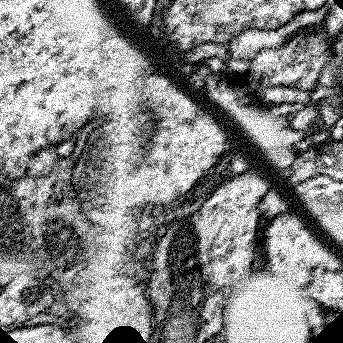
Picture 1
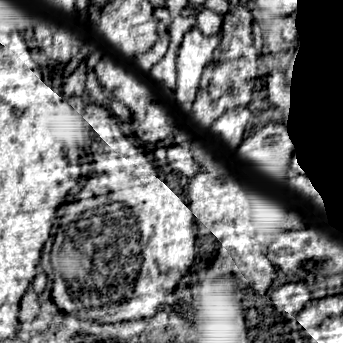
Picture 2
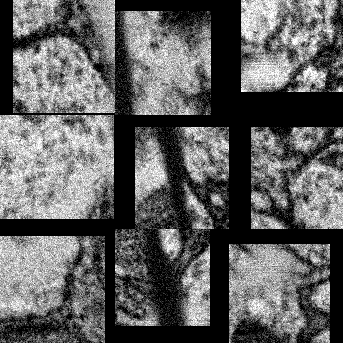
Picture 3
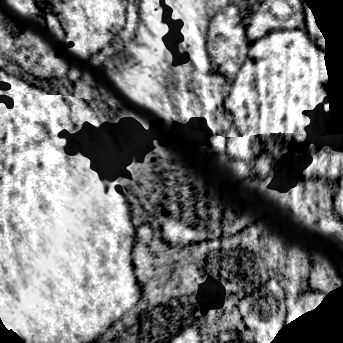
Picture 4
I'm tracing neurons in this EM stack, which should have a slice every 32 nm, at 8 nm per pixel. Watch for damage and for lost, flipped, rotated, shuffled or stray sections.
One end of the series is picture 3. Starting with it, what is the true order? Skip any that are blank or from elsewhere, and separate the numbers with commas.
3, 4, 2, 1

